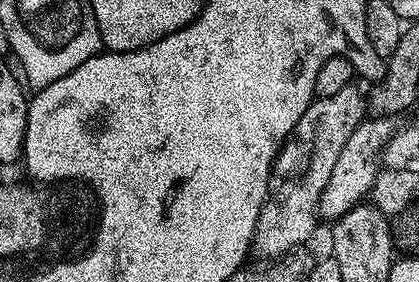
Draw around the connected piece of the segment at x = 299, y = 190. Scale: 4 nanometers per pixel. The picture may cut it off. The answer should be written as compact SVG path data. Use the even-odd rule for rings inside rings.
M358 84L348 85L334 95L314 98L303 113L294 132L300 142L308 146L306 163L300 173L282 180L277 188L266 198L256 220L256 231L253 232L252 252L268 259L281 257L284 253L296 249L313 233L319 214L318 201L330 182L336 160L343 151L344 144L362 123L367 115L367 97L358 88ZM257 253L257 254L256 254Z

